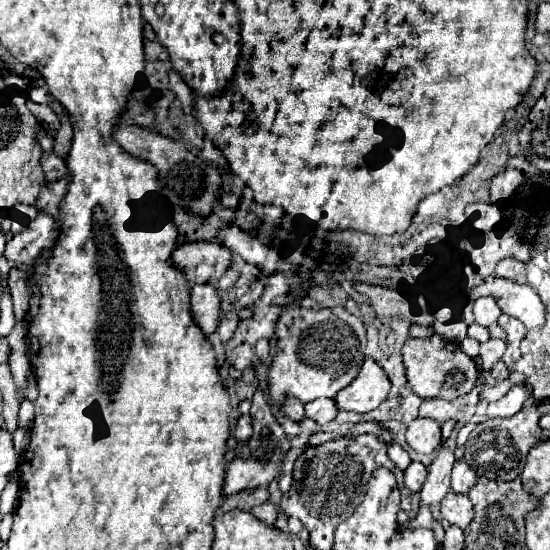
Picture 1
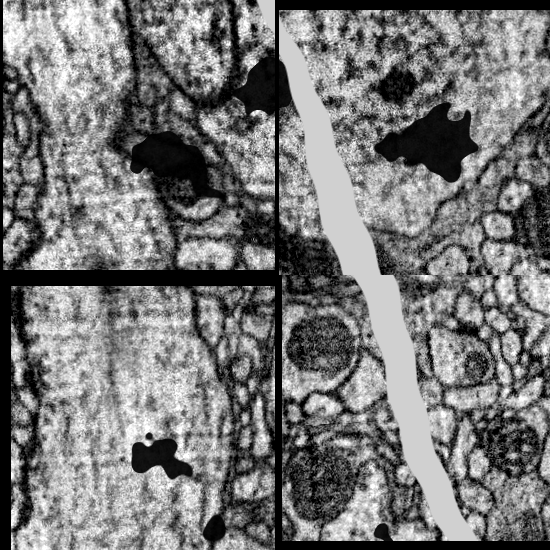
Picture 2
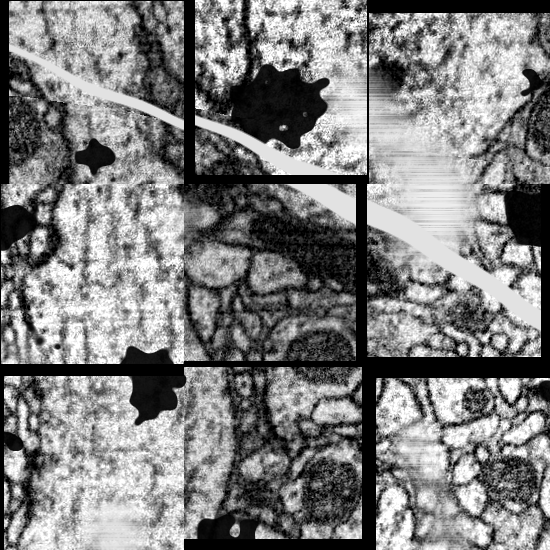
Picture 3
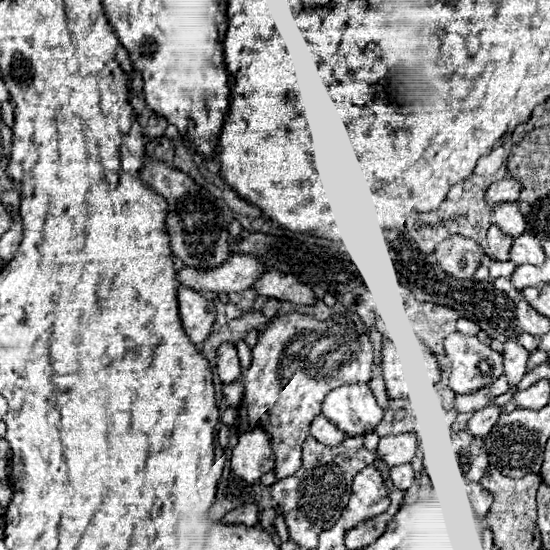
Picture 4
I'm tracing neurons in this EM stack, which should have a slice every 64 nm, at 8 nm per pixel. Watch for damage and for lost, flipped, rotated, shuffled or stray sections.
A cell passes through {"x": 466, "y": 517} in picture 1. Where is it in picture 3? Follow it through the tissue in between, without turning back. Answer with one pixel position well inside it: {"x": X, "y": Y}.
{"x": 475, "y": 531}

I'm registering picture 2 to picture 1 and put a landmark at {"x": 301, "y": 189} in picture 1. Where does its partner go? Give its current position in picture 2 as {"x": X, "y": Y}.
{"x": 291, "y": 204}

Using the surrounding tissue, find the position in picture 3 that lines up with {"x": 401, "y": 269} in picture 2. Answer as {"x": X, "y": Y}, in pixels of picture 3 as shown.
{"x": 377, "y": 267}

